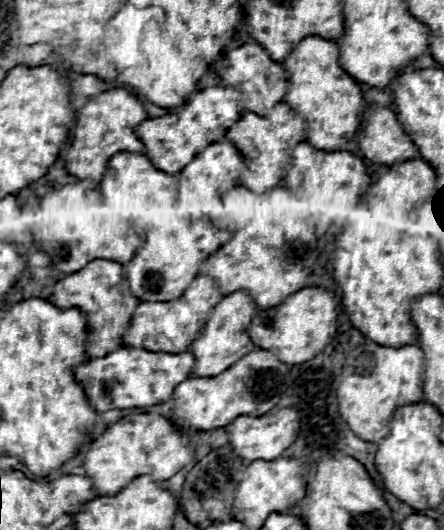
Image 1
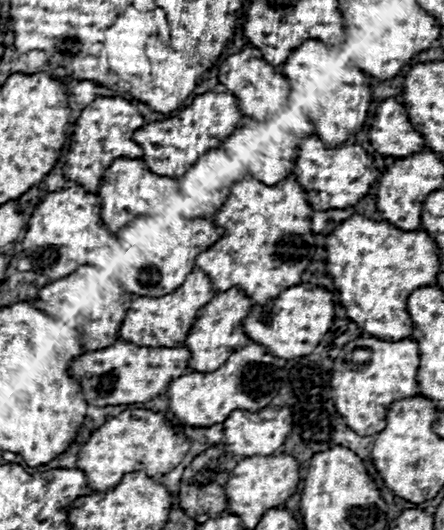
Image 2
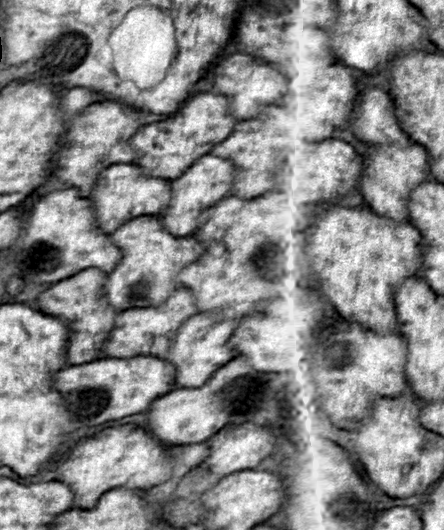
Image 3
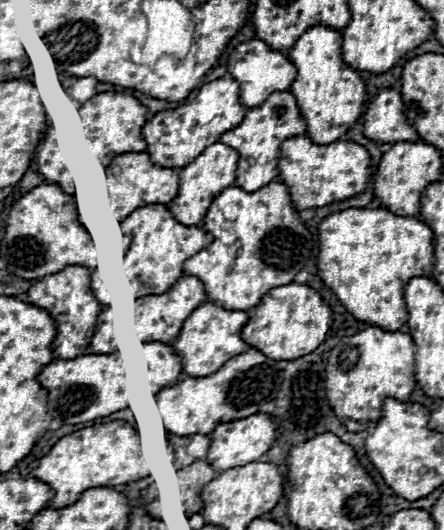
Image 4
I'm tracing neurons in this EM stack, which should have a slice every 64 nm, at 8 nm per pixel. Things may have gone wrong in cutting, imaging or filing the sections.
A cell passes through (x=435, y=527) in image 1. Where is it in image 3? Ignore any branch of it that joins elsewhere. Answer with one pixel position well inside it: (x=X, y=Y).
(x=400, y=526)

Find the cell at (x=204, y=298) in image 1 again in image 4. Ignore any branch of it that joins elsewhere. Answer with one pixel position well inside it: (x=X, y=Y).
(x=151, y=319)

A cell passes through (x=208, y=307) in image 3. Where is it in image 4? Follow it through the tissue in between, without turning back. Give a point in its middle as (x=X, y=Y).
(x=259, y=242)

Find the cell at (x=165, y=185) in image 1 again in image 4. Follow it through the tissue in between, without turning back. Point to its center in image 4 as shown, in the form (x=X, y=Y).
(x=133, y=181)

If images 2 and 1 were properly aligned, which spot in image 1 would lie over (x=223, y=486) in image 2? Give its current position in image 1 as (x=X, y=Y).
(x=225, y=491)

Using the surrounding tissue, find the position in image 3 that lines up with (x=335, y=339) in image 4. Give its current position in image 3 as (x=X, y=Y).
(x=315, y=336)

